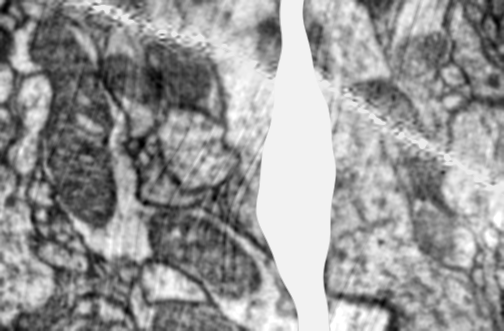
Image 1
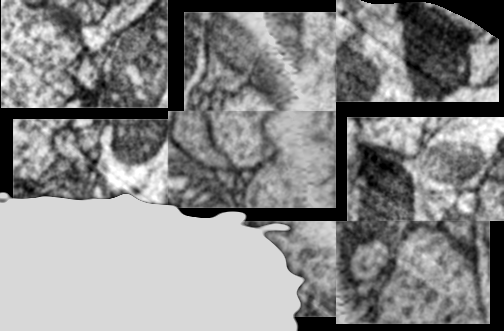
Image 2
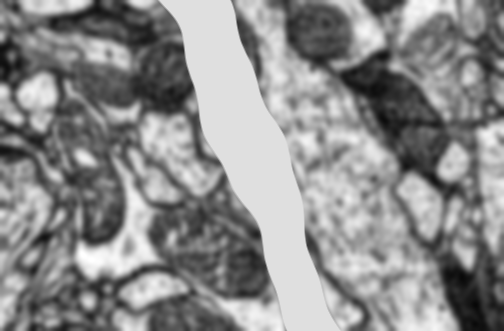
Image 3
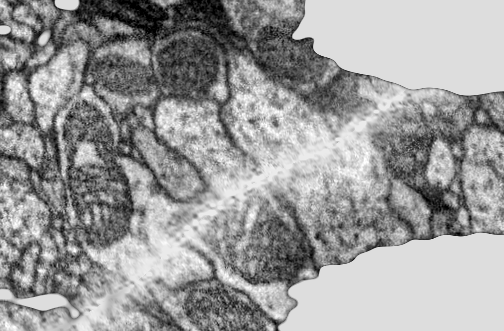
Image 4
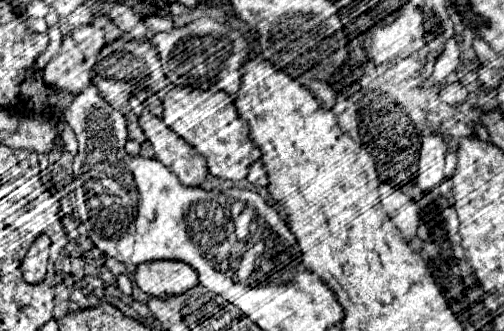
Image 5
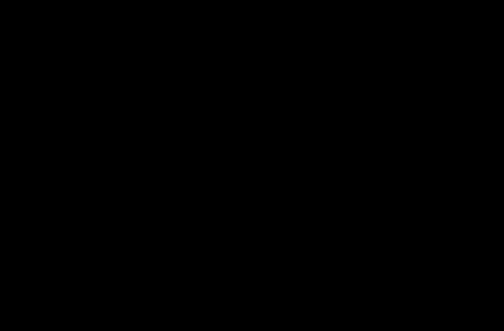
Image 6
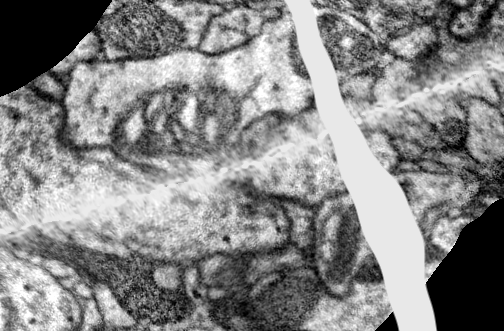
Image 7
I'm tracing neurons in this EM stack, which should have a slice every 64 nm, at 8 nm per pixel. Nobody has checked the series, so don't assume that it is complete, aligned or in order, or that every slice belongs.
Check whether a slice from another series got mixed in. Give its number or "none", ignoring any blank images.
none

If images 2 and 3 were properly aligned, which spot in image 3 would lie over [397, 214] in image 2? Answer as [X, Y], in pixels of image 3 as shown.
[420, 120]

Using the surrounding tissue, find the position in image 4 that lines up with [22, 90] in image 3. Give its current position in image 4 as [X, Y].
[35, 79]

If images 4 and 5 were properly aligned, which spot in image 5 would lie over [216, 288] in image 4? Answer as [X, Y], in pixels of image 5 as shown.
[206, 295]

